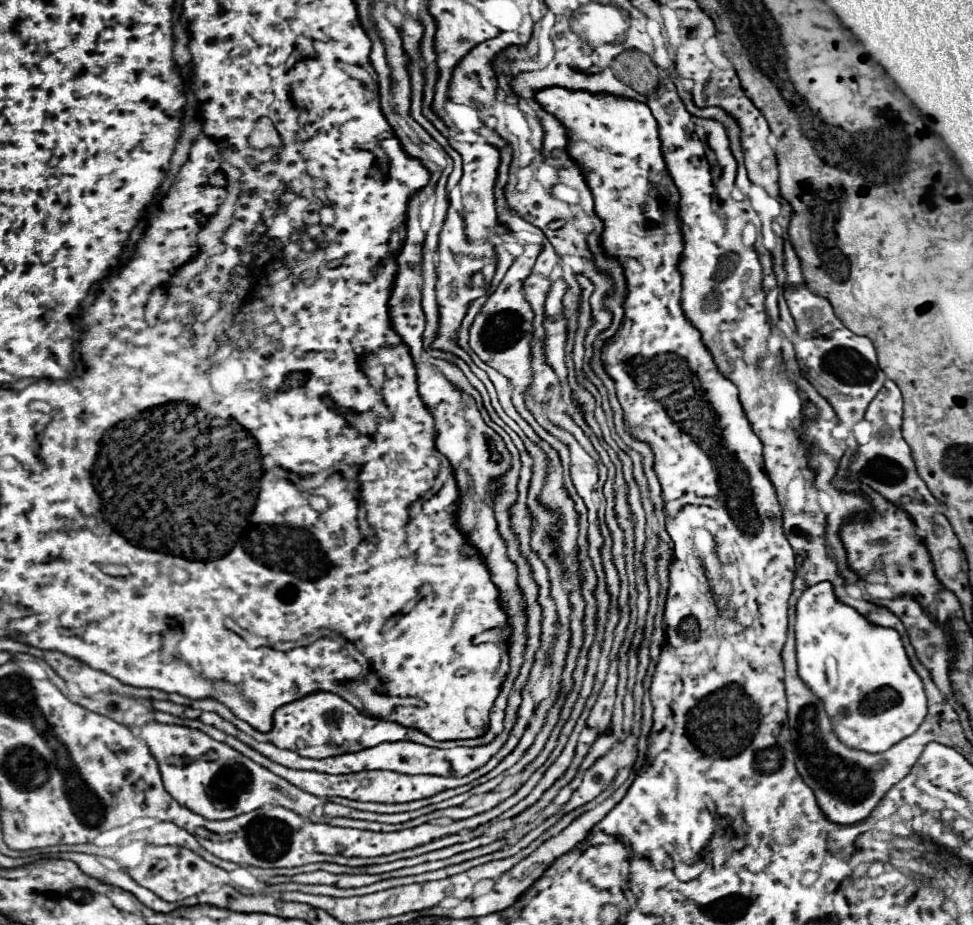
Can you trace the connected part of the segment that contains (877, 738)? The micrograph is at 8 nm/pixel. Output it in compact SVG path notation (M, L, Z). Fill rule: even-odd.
M829 582L807 588L797 602L797 664L801 680L825 702L835 736L850 748L879 753L919 728L927 714L927 698L899 634L893 628L865 622L861 614L835 598ZM866 695L867 718L863 718L859 703Z

